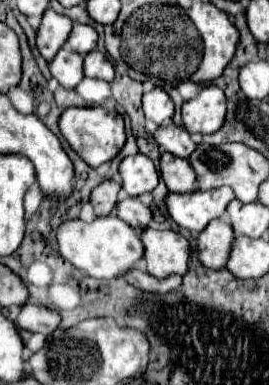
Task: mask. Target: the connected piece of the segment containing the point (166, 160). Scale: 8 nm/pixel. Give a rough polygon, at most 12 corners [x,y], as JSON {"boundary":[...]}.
{"boundary":[[163,152],[161,176],[169,192],[195,192],[191,164]]}

